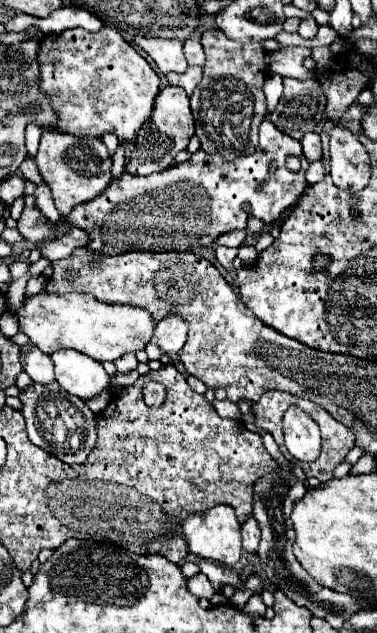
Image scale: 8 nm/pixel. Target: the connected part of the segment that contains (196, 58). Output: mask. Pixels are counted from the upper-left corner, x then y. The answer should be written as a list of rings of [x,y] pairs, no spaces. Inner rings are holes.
[[[195,37],[187,39],[183,51],[185,51],[185,57],[187,57],[189,65],[199,65],[199,67],[205,65],[205,53],[203,53],[203,47],[201,47],[199,39],[195,39]]]

